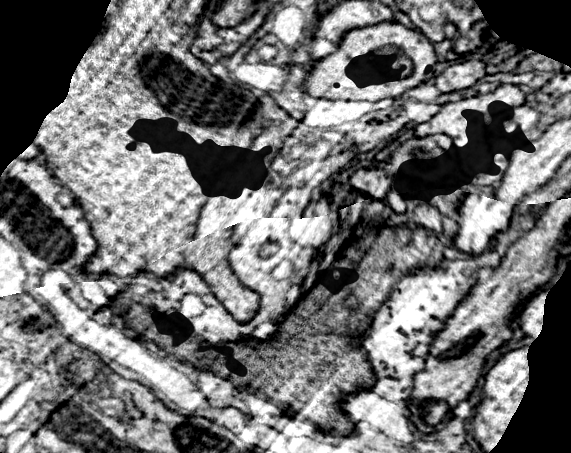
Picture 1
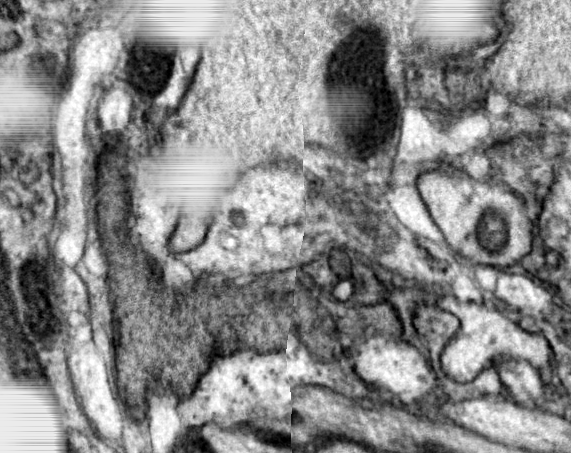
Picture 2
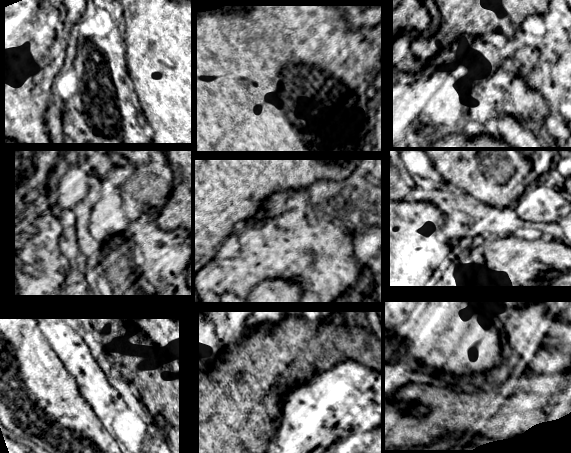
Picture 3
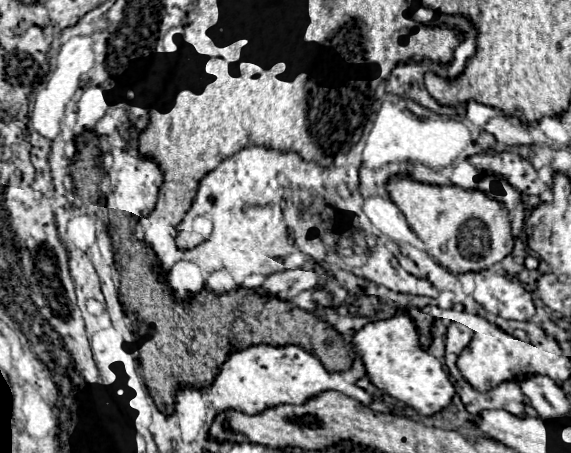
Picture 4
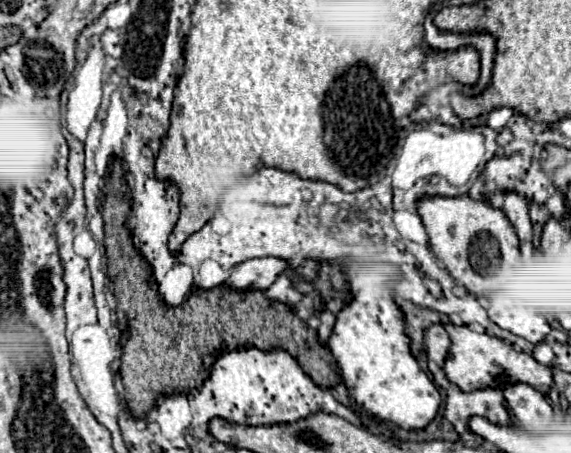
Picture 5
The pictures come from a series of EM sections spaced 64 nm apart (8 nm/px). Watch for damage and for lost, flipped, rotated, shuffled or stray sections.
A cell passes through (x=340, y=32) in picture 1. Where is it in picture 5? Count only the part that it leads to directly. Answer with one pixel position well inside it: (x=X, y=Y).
(x=518, y=211)

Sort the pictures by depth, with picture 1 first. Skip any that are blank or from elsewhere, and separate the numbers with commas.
1, 2, 4, 5, 3

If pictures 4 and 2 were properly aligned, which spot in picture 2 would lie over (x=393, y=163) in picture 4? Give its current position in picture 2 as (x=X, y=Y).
(x=423, y=165)

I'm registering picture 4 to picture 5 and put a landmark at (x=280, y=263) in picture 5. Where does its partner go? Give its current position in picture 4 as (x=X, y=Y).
(x=302, y=278)

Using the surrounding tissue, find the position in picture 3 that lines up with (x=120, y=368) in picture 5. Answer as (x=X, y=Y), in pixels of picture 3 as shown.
(x=171, y=450)

